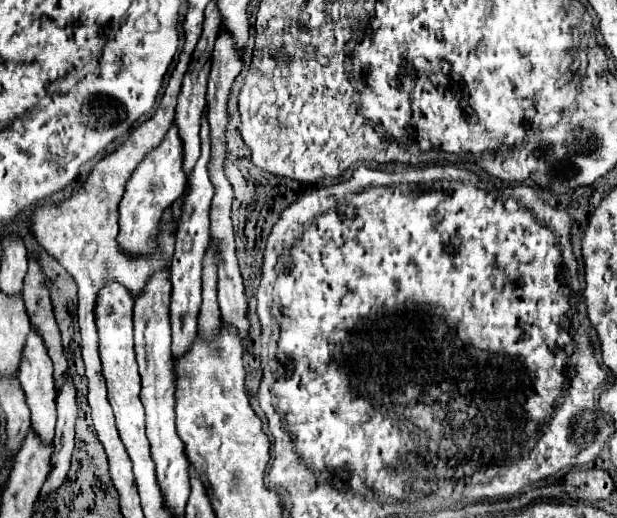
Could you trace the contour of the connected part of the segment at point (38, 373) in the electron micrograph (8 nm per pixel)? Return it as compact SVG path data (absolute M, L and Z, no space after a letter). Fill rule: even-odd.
M31 326L29 338L25 342L25 350L21 352L21 370L19 380L25 390L25 400L31 410L31 426L39 434L41 440L51 442L55 422L57 422L57 410L55 410L55 382L53 382L53 362L49 362L49 354L45 354L45 342L41 342L41 334L37 334Z

